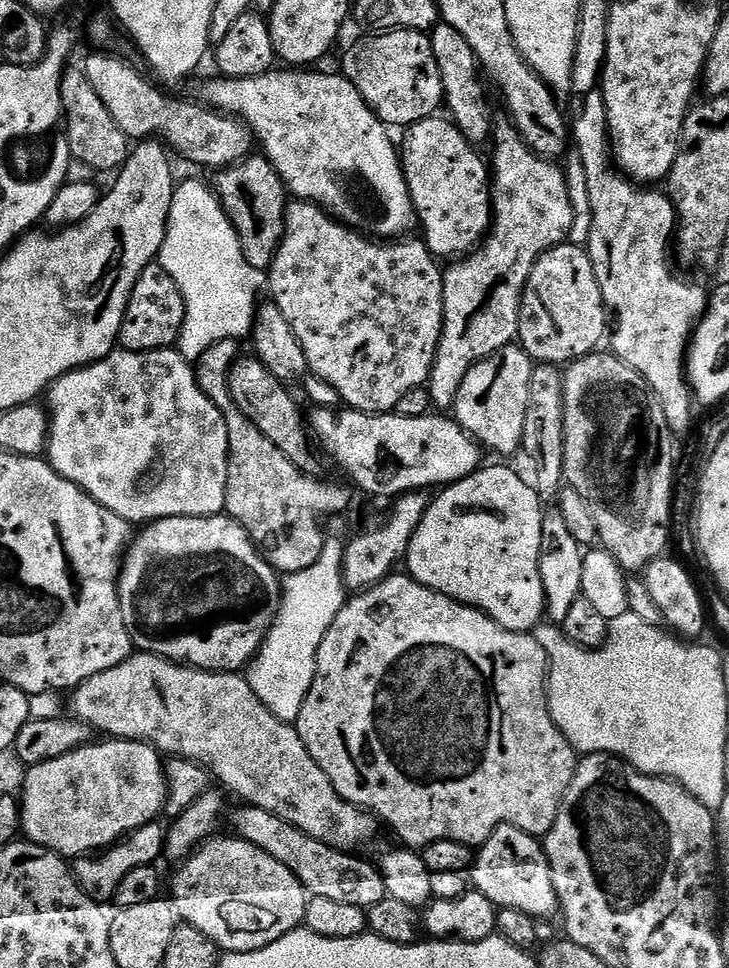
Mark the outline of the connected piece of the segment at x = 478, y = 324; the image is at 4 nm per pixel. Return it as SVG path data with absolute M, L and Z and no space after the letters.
M497 123L494 128L494 143L492 148L492 160L490 156L490 195L492 198L492 227L483 241L479 250L473 251L471 254L457 259L449 268L443 269L444 274L444 329L442 330L442 338L440 345L436 351L436 361L432 367L432 375L428 377L426 392L432 395L432 400L437 404L437 409L448 410L456 403L456 395L458 394L462 382L466 378L466 374L480 360L485 360L487 356L492 356L495 352L501 352L504 348L509 347L519 337L520 334L520 303L524 297L524 287L530 278L530 270L536 265L536 259L543 253L549 252L551 248L558 244L563 244L568 240L568 235L572 229L572 211L570 210L570 194L566 186L566 178L564 177L564 168L559 163L553 162L547 156L539 156L530 145L521 137L511 123Z

